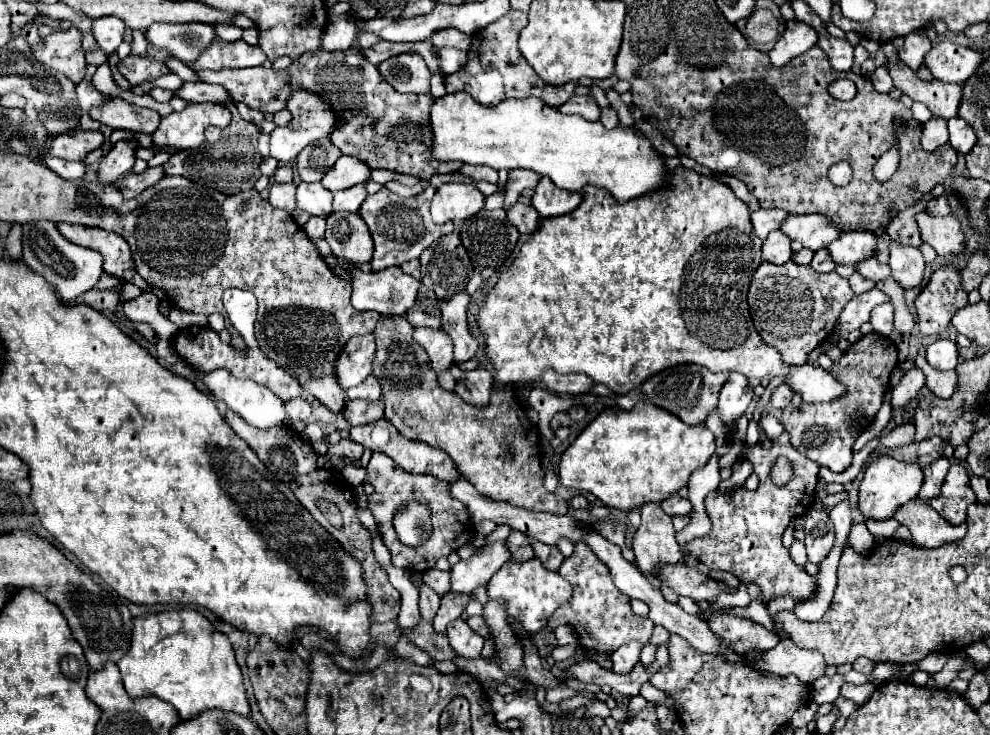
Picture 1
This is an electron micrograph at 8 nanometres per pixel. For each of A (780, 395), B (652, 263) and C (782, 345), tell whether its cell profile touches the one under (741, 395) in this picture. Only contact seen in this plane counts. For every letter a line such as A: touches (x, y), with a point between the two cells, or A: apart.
A: apart
B: touches (740, 374)
C: apart

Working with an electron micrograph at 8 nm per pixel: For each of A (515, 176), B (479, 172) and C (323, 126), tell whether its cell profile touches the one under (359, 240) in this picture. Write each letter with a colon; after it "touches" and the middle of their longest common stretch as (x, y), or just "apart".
A: apart
B: apart
C: apart

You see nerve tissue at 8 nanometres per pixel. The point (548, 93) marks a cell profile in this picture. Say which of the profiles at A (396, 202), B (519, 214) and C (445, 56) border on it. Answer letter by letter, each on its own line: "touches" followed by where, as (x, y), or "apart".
A: apart
B: apart
C: touches (460, 68)

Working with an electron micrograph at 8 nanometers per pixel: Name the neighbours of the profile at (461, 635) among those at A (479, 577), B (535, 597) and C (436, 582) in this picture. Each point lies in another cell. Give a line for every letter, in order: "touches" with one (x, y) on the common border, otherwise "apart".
A: apart
B: apart
C: apart

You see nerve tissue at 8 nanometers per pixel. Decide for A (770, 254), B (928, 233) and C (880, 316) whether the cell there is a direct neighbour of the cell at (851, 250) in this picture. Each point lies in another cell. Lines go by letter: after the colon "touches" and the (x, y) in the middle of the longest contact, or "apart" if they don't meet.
A: apart
B: apart
C: apart

